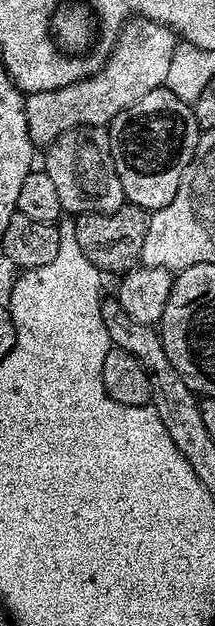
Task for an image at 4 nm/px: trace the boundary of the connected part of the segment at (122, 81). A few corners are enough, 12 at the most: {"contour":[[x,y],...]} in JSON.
{"contour":[[121,26],[109,60],[25,97],[34,146],[108,126],[168,82],[178,34]]}

